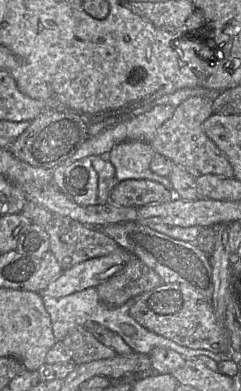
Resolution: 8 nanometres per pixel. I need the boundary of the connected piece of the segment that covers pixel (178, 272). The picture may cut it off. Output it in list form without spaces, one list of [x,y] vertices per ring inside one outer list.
[[[134,221],[96,228],[101,229],[102,233],[112,238],[120,247],[130,251],[153,269],[161,277],[163,283],[188,284],[210,302],[213,296],[212,266],[209,256],[196,244],[174,239]]]

